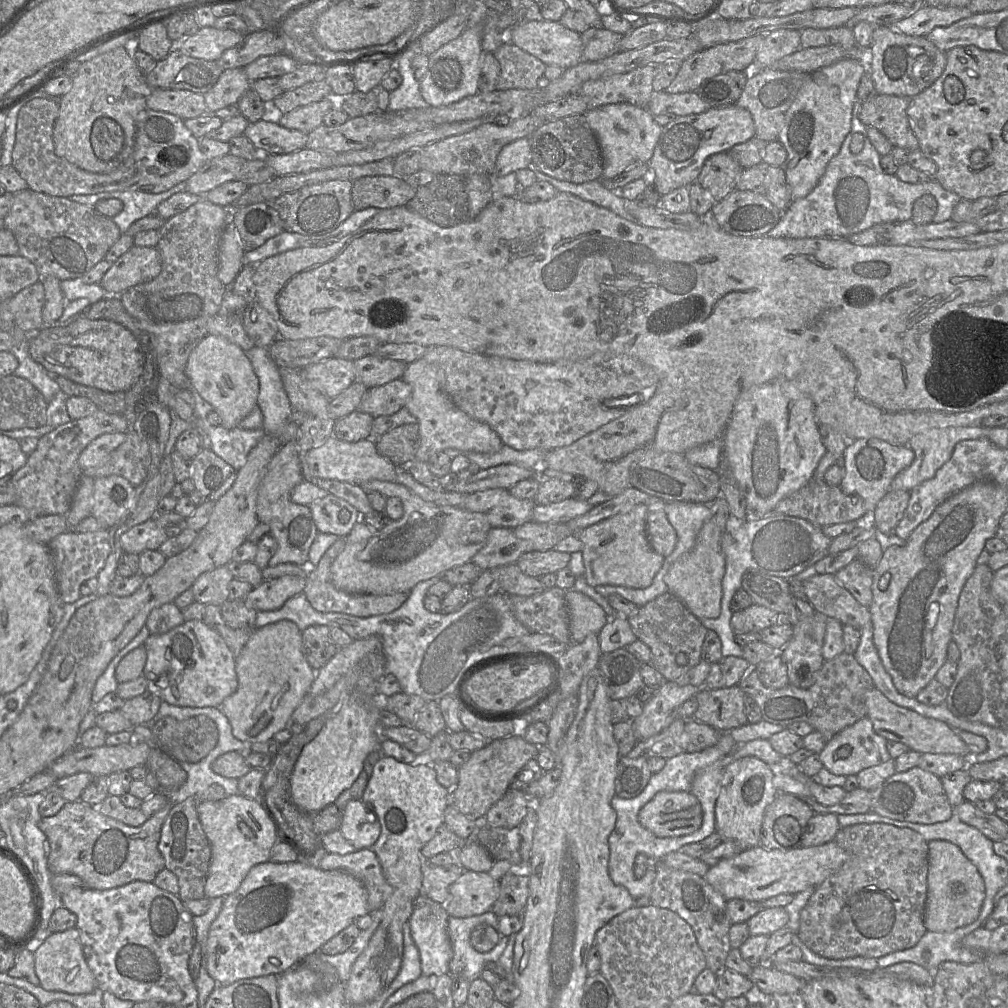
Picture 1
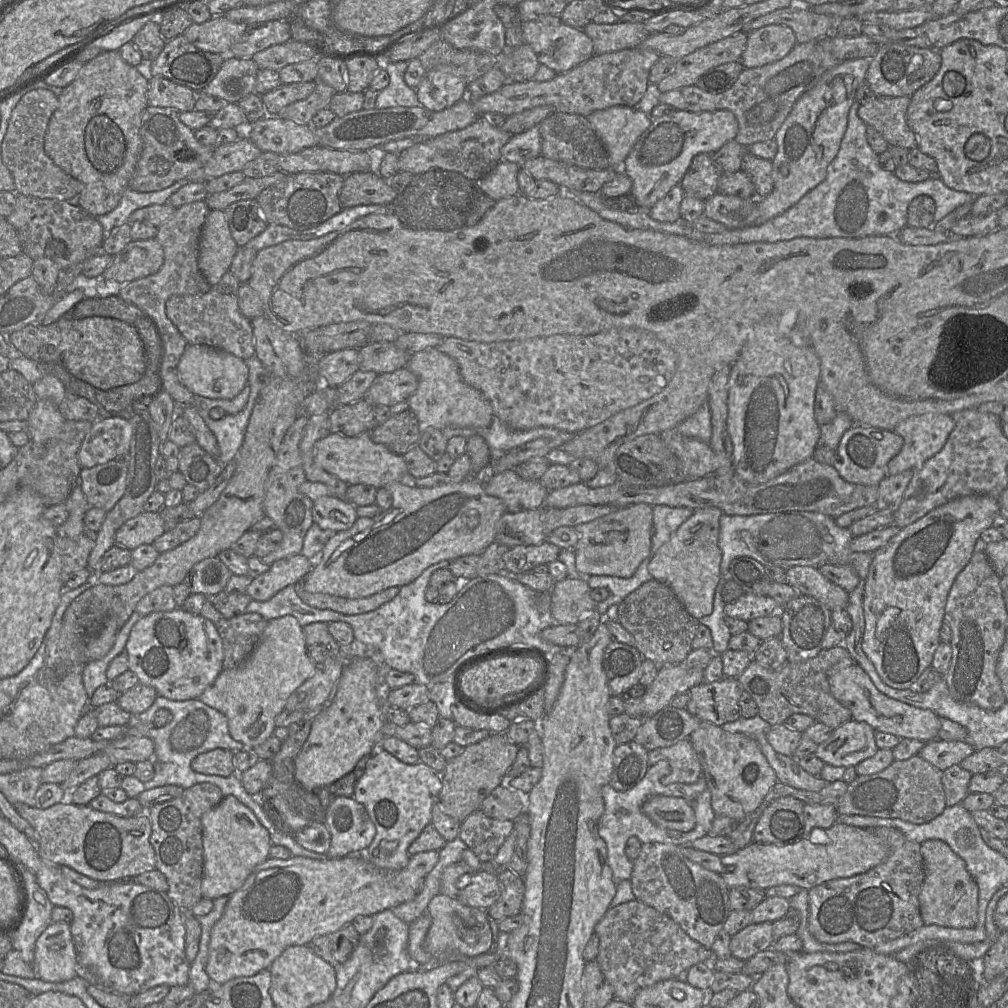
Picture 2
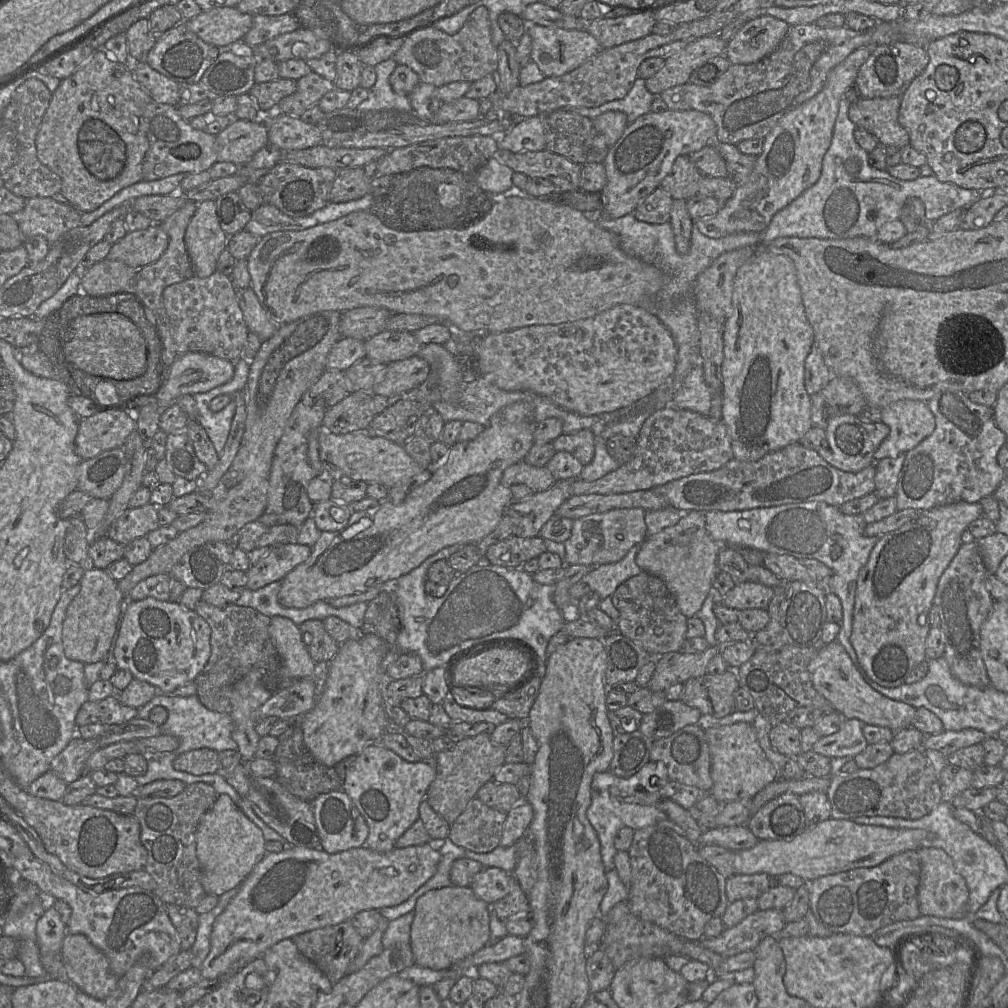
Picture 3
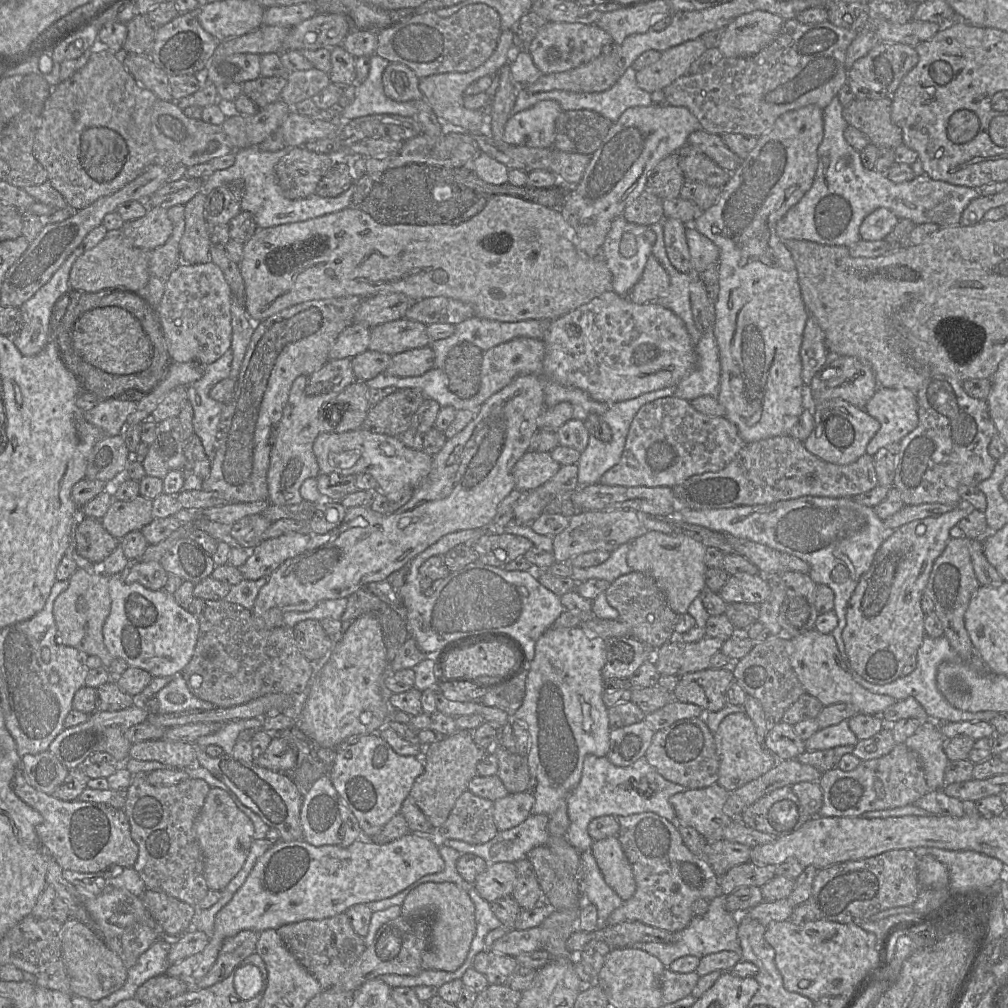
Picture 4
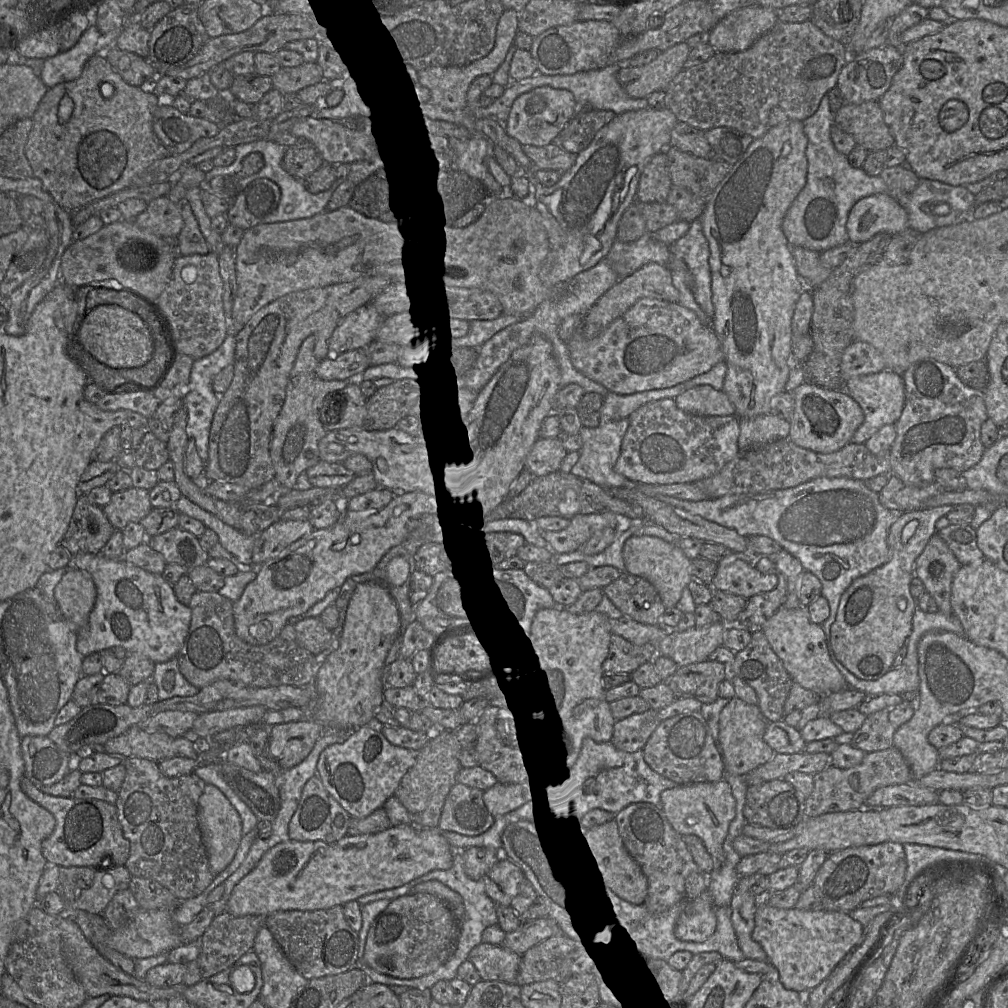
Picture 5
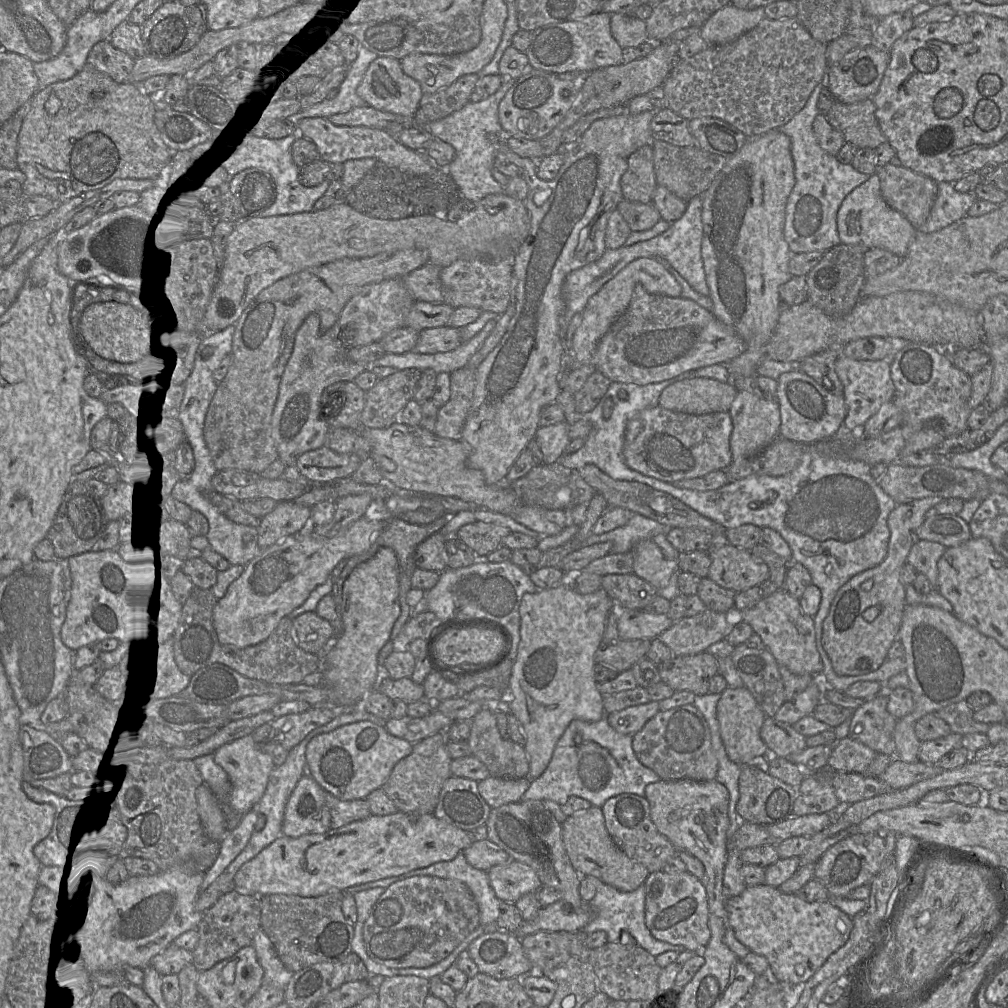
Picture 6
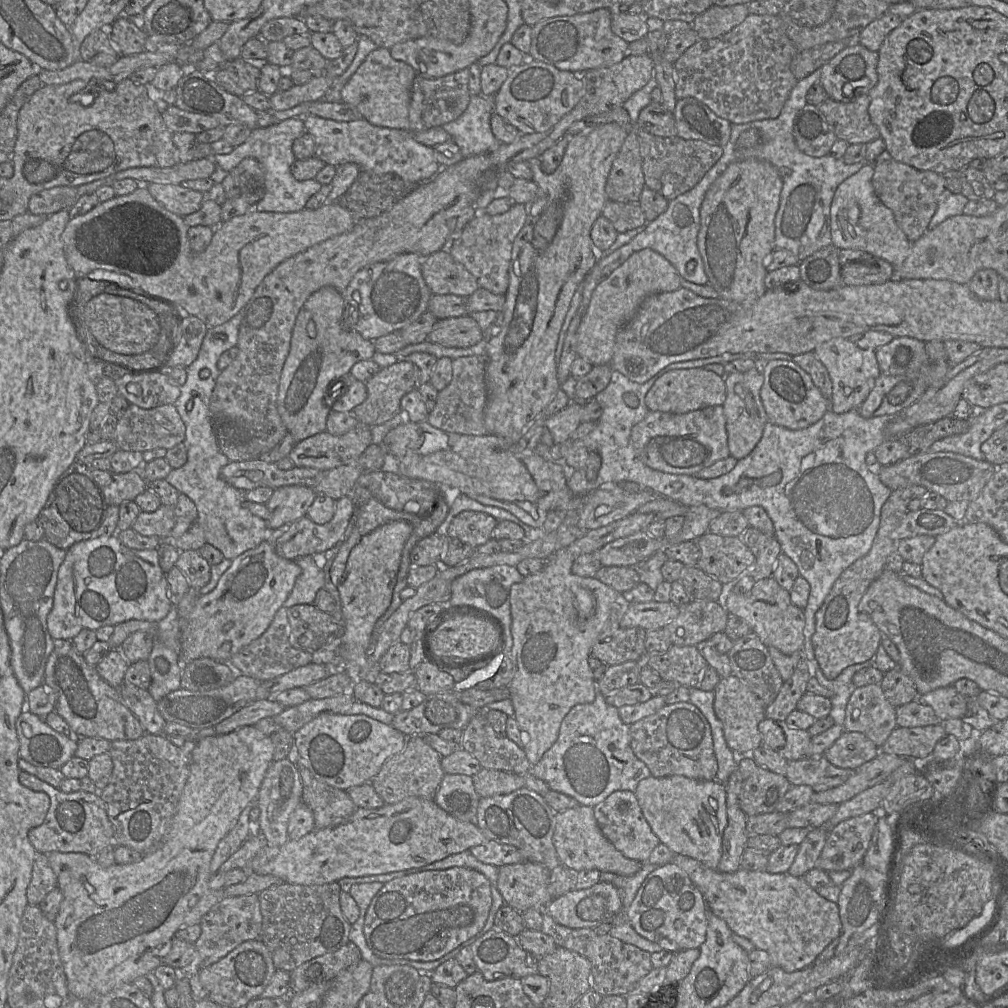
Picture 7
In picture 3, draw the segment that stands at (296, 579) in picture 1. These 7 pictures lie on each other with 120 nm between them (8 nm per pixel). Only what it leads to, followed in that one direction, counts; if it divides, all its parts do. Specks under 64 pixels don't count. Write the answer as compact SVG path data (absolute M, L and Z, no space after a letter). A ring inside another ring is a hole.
M299 543L275 545L245 572L246 588L258 590L272 582L282 581L296 566L309 559L312 548Z

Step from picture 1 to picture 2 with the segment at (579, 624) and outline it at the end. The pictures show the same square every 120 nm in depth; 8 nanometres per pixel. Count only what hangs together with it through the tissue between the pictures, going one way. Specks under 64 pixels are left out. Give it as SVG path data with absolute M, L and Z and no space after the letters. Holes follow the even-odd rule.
M567 577L550 590L551 614L557 624L578 624L588 612L596 610L589 585L583 579Z

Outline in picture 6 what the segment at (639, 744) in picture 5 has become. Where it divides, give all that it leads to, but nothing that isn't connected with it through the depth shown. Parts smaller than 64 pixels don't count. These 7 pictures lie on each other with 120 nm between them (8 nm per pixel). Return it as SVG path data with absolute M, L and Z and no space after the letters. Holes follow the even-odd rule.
M649 701L607 714L606 717L614 730L633 737L659 711L659 702Z

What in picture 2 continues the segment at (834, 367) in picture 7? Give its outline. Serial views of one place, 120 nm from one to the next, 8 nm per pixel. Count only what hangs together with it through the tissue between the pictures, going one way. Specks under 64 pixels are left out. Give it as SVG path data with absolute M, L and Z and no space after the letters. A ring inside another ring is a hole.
M944 414L913 416L899 423L893 431L902 437L903 447L888 463L887 475L921 468L943 449L954 426L953 418Z

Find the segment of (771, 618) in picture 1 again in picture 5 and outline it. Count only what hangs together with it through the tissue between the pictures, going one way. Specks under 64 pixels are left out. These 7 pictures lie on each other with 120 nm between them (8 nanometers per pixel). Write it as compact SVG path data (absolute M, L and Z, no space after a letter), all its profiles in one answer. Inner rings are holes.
M732 553L717 563L717 573L712 588L749 599L760 593L773 590L778 583L775 574L762 573Z

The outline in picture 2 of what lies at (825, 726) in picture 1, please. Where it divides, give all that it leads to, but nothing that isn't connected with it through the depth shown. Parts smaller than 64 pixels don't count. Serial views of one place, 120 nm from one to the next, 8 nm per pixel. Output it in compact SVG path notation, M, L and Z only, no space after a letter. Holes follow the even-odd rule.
M843 645L821 649L810 659L803 661L787 660L779 669L767 668L756 661L748 666L737 678L742 689L757 705L757 715L771 727L784 724L792 714L805 714L832 730L852 719L851 711L841 705L832 695L828 676L831 668L838 662L852 659Z

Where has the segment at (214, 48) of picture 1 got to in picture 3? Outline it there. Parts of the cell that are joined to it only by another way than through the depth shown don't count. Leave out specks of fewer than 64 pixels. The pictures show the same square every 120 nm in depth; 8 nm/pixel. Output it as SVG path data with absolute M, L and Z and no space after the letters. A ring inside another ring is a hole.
M219 7L209 11L202 11L199 15L186 22L188 29L204 42L223 50L239 47L253 24L253 16L241 13L236 7Z

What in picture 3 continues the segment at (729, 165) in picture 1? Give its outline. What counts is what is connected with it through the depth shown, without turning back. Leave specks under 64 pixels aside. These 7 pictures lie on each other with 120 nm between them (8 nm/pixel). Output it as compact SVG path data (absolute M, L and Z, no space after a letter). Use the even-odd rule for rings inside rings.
M681 155L677 157L671 172L662 180L659 188L666 190L673 200L688 200L698 195L700 181L704 177L689 155Z

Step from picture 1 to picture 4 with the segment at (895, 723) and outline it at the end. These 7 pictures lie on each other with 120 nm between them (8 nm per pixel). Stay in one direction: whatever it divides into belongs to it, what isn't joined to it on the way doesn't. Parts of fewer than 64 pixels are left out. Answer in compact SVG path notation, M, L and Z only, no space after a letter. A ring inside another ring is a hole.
M813 630L791 639L790 663L807 694L816 697L823 706L847 703L855 707L856 713L878 715L896 703L888 695L875 694L858 684L841 665L841 655L833 635Z

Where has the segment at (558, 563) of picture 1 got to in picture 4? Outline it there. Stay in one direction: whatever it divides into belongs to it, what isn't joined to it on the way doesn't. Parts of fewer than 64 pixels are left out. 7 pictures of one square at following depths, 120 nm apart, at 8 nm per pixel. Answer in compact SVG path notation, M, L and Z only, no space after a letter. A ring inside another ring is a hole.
M507 533L485 534L471 542L471 546L480 562L495 567L502 567L516 558L523 557L534 547L529 539Z

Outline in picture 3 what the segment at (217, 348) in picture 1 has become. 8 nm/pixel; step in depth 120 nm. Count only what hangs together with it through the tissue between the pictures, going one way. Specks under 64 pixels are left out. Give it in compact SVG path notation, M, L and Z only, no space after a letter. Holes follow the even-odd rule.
M200 352L178 355L168 369L157 399L162 404L174 403L182 395L194 395L230 381L234 362Z

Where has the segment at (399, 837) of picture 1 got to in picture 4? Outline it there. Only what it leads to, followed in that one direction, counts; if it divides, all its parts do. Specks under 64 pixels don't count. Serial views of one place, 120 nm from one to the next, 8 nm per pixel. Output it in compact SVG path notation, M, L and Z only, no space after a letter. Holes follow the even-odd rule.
M379 733L361 735L354 743L342 743L335 749L337 755L328 772L328 777L340 799L349 807L358 820L363 837L371 838L379 833L393 816L400 814L402 804L409 797L415 780L424 772L423 761L421 757L397 754Z

